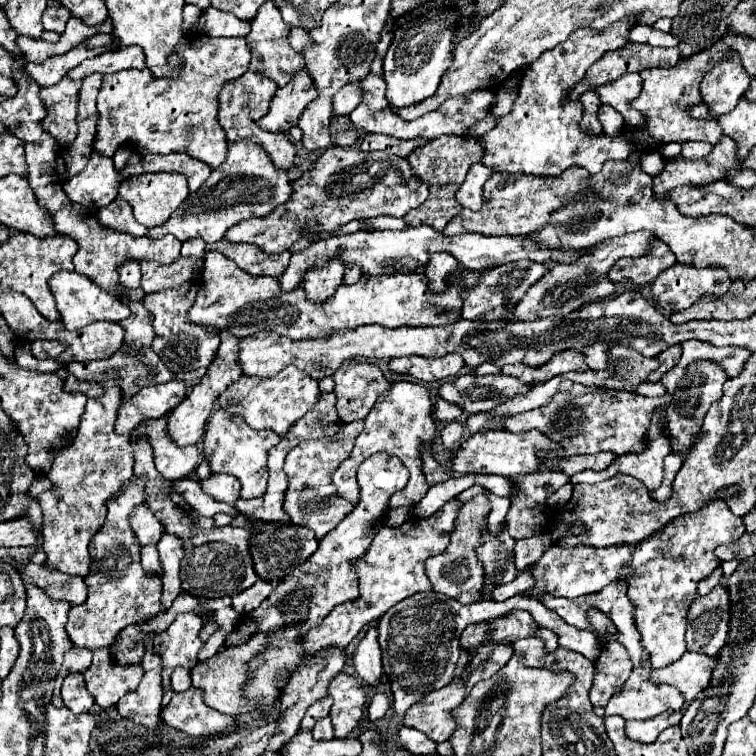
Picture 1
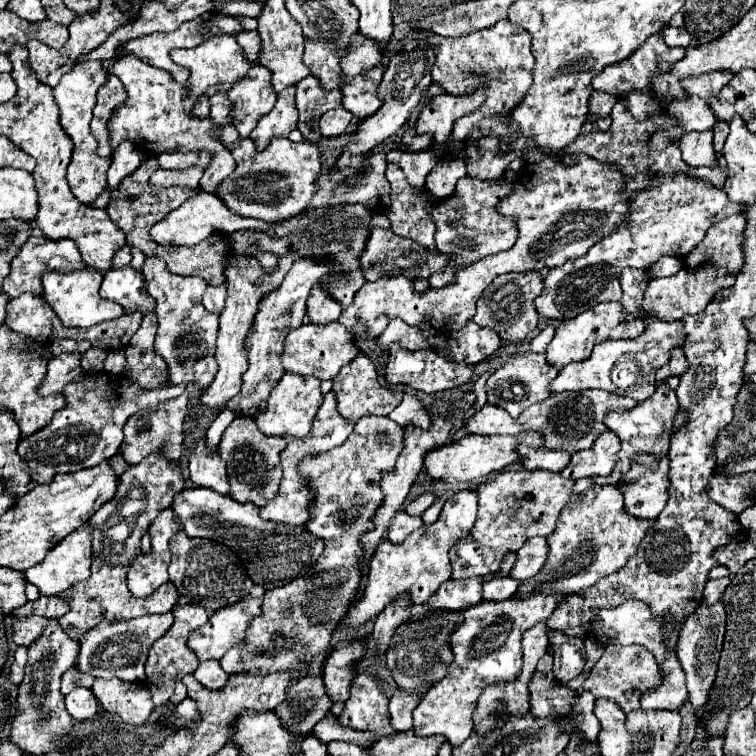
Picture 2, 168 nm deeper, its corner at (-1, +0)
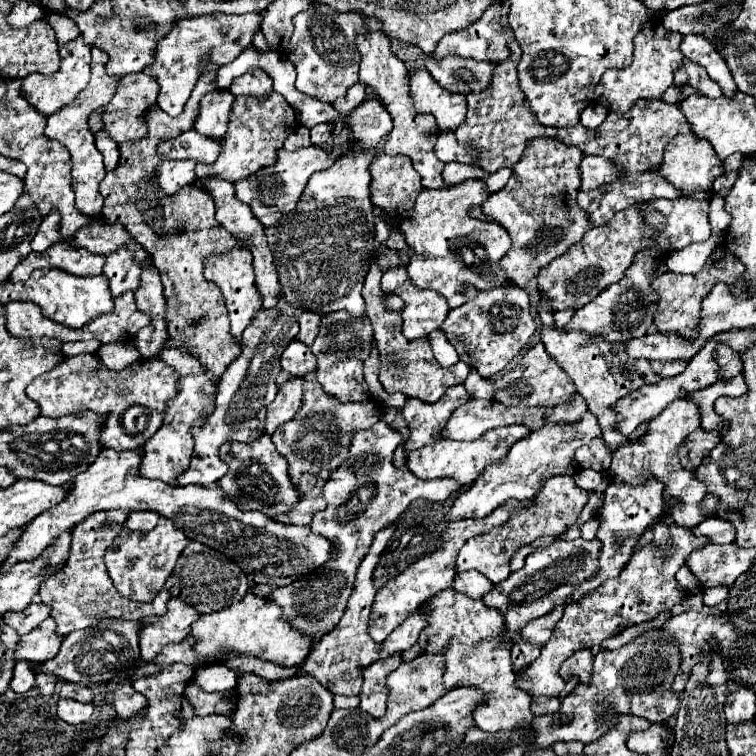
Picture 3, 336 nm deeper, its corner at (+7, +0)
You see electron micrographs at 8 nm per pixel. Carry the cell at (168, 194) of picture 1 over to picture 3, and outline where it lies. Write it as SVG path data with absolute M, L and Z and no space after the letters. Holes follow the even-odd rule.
M166 159L158 167L158 183L166 191L166 195L172 195L178 189L182 189L184 185L194 183L194 167L196 167L194 161Z

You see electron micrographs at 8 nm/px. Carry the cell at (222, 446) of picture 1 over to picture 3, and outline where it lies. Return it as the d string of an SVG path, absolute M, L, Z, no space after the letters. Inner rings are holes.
M262 435L254 443L224 443L222 451L220 451L220 459L228 465L228 473L218 481L218 487L222 489L224 497L234 501L242 511L260 511L266 517L274 519L280 513L292 511L296 507L296 503L300 501L300 495L288 473L288 461L276 451L270 435Z

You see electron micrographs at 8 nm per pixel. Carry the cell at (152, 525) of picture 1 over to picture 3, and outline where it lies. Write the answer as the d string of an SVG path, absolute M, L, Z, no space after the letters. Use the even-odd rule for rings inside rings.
M160 517L158 525L148 533L130 531L124 527L118 533L118 539L114 539L114 543L110 545L110 549L106 549L106 555L104 555L114 587L126 599L150 603L164 589L166 579L170 577L180 553L186 549L188 543L190 539L184 535L184 531L178 529L166 517Z

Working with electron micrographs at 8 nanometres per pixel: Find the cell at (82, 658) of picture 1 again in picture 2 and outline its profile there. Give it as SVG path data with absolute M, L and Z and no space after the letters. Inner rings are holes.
M70 667L62 675L62 695L68 695L74 687L92 687L94 677L90 673L82 673L78 667Z

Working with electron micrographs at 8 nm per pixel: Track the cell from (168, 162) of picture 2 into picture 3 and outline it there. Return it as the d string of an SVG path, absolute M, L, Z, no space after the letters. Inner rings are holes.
M190 129L176 139L162 141L158 145L158 153L162 159L192 159L196 163L214 163L220 153L220 141L202 137L198 131Z

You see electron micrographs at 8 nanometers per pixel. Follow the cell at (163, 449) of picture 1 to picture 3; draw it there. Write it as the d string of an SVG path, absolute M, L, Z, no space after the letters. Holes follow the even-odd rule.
M92 353L92 355L76 355L76 357L64 359L58 367L54 367L46 375L40 375L38 379L34 379L26 387L26 395L38 403L40 415L44 415L44 417L62 417L62 415L74 415L80 411L104 413L106 419L100 429L100 447L116 449L116 451L124 451L124 449L132 451L132 449L140 449L160 429L162 417L164 417L164 407L178 393L178 387L176 387L178 379L180 379L180 375L158 357L140 359L128 367L124 367L122 371L110 371L100 361L100 357Z

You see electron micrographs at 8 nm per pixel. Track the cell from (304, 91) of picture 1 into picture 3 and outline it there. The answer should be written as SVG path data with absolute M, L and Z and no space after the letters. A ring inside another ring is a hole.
M270 91L268 99L264 101L258 101L250 95L236 97L230 113L230 125L228 125L230 133L226 133L226 139L222 141L222 151L214 163L198 165L196 179L204 181L208 177L218 177L218 179L236 183L240 179L246 179L248 175L254 175L262 167L274 165L276 151L282 149L286 137L296 131L296 125L298 121L296 121L294 109L276 91Z

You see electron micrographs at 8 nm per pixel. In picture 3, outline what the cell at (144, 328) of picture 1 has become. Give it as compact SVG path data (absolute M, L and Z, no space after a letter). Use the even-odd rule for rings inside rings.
M122 245L118 251L106 257L104 265L104 275L110 279L110 291L112 297L118 297L126 291L136 291L140 283L140 267L134 259L134 253Z

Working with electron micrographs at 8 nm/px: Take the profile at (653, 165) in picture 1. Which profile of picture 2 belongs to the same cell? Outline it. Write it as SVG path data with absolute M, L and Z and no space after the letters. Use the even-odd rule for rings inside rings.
M688 173L654 175L648 189L642 189L630 203L630 223L614 235L598 241L584 257L570 259L548 271L542 295L534 299L534 309L546 319L566 321L602 301L620 301L622 293L614 287L624 267L648 269L662 255L682 257L698 245L706 231L730 213L742 213L742 203L732 203L724 189Z

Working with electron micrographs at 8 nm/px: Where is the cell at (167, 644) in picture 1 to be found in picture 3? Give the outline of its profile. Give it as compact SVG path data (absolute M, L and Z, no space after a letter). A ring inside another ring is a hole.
M172 597L168 601L168 613L164 617L142 619L140 629L140 653L144 661L154 661L164 645L182 641L190 633L190 625L200 617L200 613L186 605L182 599Z

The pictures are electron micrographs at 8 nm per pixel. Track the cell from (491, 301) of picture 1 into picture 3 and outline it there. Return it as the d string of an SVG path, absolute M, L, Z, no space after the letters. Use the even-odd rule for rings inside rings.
M510 285L494 291L480 291L466 305L452 309L440 329L458 351L460 361L474 367L484 379L490 379L504 371L522 353L536 331L536 323L530 315L528 293Z

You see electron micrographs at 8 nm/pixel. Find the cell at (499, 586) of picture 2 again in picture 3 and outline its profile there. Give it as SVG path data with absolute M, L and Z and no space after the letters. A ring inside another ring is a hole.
M458 571L452 587L464 595L470 595L472 599L482 599L482 595L490 591L492 583L478 571Z

